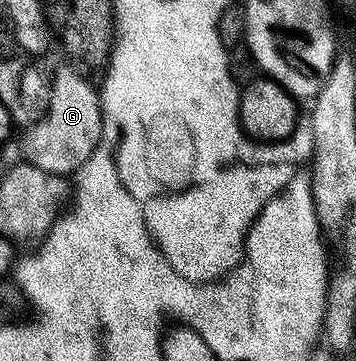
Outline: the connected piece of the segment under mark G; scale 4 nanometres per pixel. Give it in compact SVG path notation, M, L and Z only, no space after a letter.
M60 69L56 78L51 78L52 94L48 109L40 122L27 126L25 133L28 134L20 141L20 149L28 165L36 165L42 171L57 175L75 174L84 166L86 159L90 159L102 135L102 111L97 86L92 86L83 72L72 69Z

